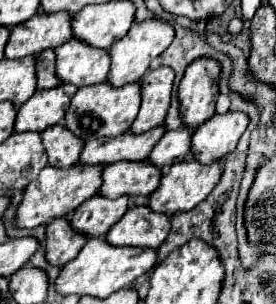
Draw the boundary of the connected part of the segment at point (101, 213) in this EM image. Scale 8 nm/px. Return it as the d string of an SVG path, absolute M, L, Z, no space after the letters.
M94 194L76 210L70 224L74 230L90 238L98 238L98 236L104 236L126 210L128 210L128 198L112 200L112 198L100 198L98 194Z

